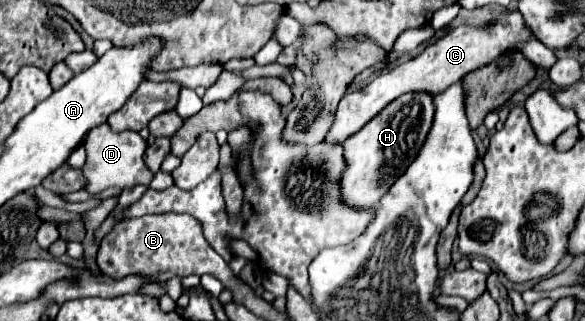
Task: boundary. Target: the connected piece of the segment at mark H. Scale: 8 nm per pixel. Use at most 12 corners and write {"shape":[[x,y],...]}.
{"shape":[[407,92],[343,142],[343,200],[373,208],[415,160],[433,96]]}

